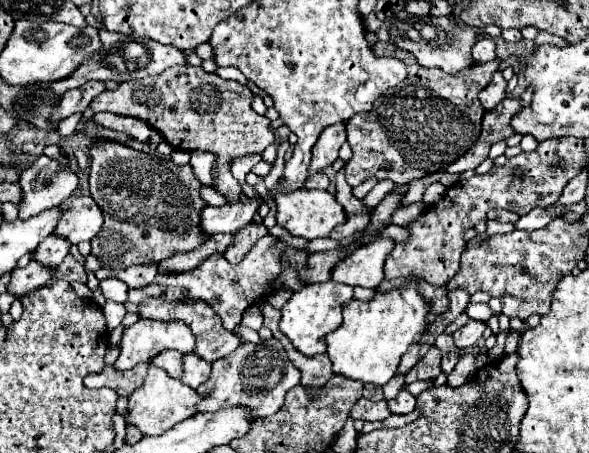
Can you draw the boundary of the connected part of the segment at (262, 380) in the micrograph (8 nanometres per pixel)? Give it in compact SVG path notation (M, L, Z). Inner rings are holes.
M274 337L260 343L240 345L234 353L222 357L212 363L210 379L200 387L202 391L210 391L208 397L200 401L200 411L218 411L230 405L248 405L252 407L252 419L262 419L266 415L276 413L286 393L300 383L300 371L288 359L282 343Z

